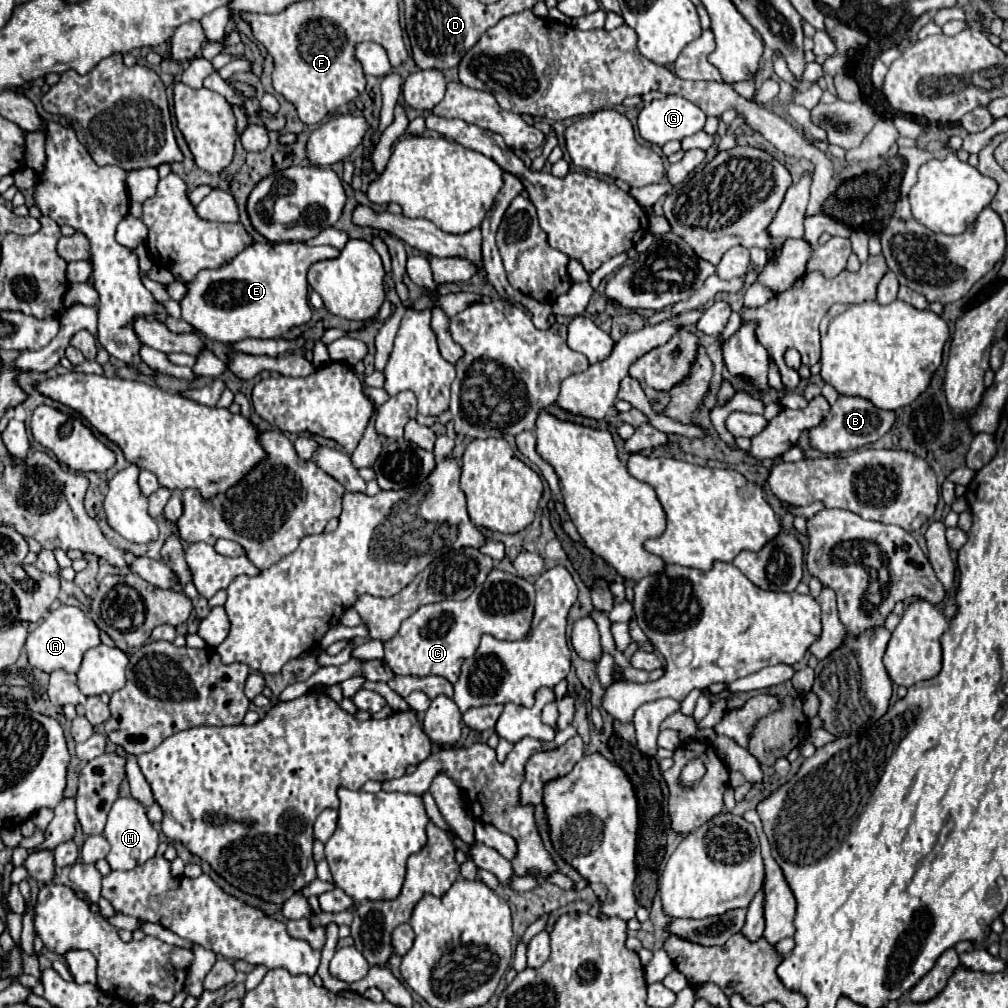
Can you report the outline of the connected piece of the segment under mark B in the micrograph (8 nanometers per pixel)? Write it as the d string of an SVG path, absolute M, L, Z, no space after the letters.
M840 396L832 404L830 414L824 418L824 422L820 422L812 430L808 430L808 440L810 440L812 448L816 448L824 454L838 454L838 452L856 450L860 446L876 442L892 428L892 424L894 424L894 412L880 410L872 402L858 398L858 396Z

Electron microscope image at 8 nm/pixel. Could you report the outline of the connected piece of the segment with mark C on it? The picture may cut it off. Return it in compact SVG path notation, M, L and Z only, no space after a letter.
M492 570L484 584L480 584L466 600L444 600L438 604L420 606L410 618L406 618L398 634L384 642L384 662L394 674L404 676L442 676L450 684L456 684L464 658L470 658L482 634L490 634L498 640L520 640L526 636L534 612L534 584L502 572Z

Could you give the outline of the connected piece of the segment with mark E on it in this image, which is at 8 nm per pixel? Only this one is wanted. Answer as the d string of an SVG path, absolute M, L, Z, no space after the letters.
M262 242L252 244L220 270L200 270L196 278L188 284L188 294L182 298L182 318L202 336L212 342L238 342L244 338L280 338L294 326L302 326L310 320L312 310L308 304L308 266L316 260L336 258L338 250L332 246L308 246L302 242Z

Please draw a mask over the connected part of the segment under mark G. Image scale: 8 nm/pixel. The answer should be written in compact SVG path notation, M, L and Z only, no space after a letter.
M680 96L652 100L640 110L638 132L650 142L664 146L670 140L684 140L704 128L706 114L692 102Z

